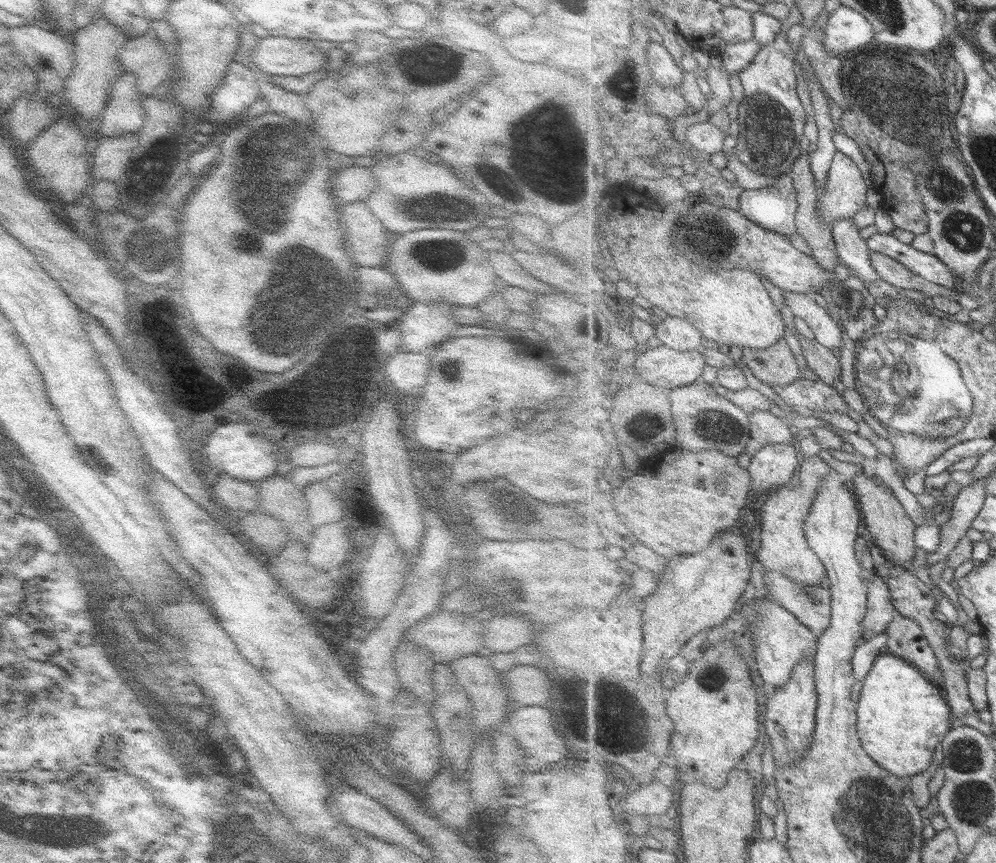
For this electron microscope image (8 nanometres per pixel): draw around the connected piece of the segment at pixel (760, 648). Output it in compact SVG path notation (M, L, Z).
M767 596L762 600L753 600L751 606L740 608L740 613L748 622L751 637L756 640L753 650L767 695L786 687L801 662L815 662L820 649L819 637L782 604Z

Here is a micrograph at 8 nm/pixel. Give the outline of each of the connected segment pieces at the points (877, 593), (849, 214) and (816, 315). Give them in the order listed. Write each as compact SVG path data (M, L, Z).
M876 566L870 572L872 582L869 589L868 615L864 619L864 642L873 636L886 633L888 626L900 616L888 581L878 573Z
M838 152L836 155L825 189L820 189L820 184L818 187L820 191L820 215L822 215L823 222L832 230L838 221L854 219L856 214L860 214L868 205L868 196L872 190L868 185L867 178L864 177L863 170L844 152Z
M790 292L785 295L795 316L805 318L811 324L820 343L828 348L843 348L845 329L842 330L842 326L813 296Z

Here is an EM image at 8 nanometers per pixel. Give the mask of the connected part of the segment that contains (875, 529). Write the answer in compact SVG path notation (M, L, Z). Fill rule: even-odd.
M863 471L856 476L855 481L857 495L860 496L860 502L863 504L867 530L875 535L875 544L881 548L882 554L898 567L906 566L904 568L907 570L915 571L918 566L915 561L918 554L917 526L906 512L906 508L902 506L892 489L879 477L870 477Z

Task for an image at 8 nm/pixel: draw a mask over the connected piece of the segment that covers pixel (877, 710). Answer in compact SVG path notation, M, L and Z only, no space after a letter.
M893 654L880 656L868 677L859 704L859 735L864 748L888 772L910 780L932 767L939 744L948 736L954 715L946 696L911 662Z

